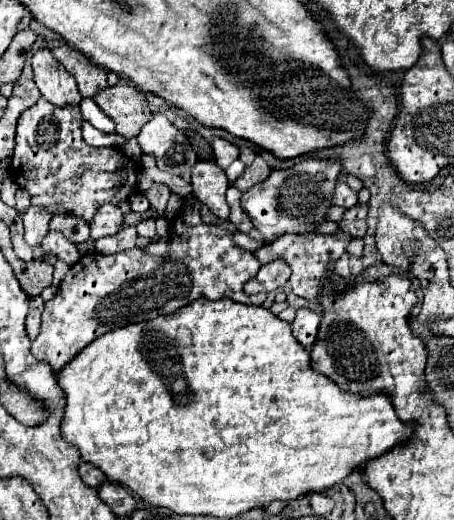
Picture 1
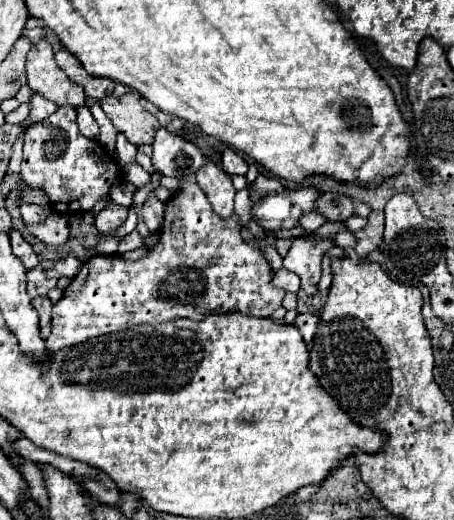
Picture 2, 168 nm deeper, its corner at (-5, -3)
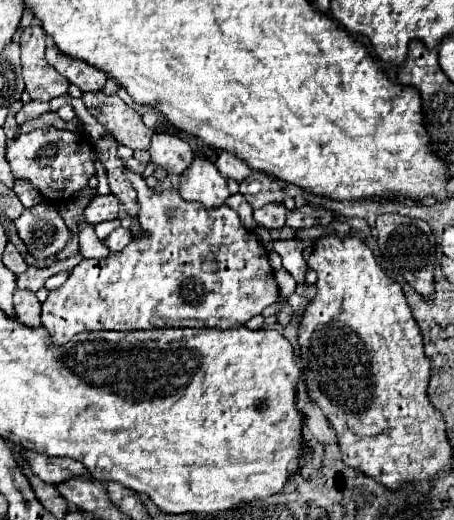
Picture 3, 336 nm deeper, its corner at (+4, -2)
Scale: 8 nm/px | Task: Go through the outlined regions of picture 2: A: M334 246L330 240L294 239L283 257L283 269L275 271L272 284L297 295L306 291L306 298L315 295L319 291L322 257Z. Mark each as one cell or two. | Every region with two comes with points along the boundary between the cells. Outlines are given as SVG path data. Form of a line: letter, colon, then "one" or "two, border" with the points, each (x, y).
A: two, border (283, 268), (293, 272), (300, 279), (300, 289), (302, 292)

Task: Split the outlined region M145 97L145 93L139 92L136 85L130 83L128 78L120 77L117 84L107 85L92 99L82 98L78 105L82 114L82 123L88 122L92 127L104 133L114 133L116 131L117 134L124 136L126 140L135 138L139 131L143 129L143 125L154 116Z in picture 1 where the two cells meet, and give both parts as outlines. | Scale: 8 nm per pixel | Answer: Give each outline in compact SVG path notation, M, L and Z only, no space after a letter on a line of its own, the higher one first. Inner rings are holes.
M120 77L117 84L107 85L92 100L113 120L117 134L127 140L137 137L154 116L145 97L128 78Z
M82 98L78 106L82 114L82 123L88 122L100 132L114 133L115 123L91 98Z

